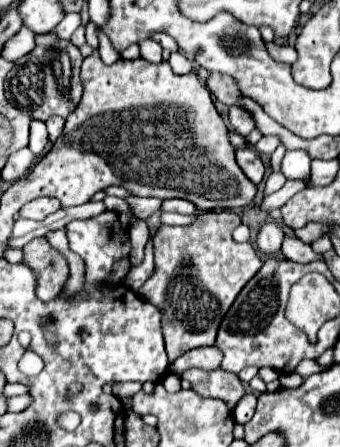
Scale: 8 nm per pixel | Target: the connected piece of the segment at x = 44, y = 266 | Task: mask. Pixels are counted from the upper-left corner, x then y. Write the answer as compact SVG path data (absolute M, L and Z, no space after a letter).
M36 238L24 246L24 264L38 276L37 298L48 302L60 294L68 280L68 266L62 252L52 248L46 238Z

